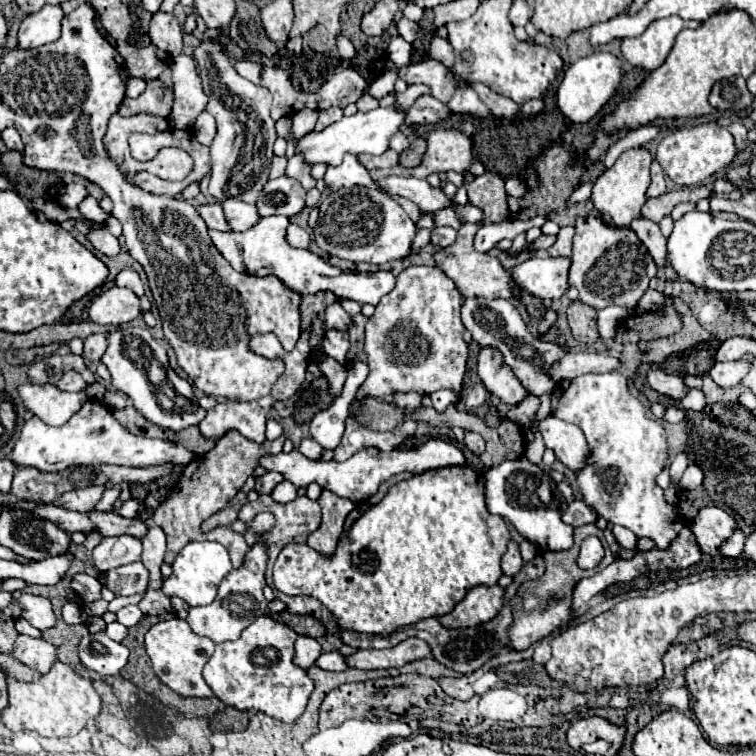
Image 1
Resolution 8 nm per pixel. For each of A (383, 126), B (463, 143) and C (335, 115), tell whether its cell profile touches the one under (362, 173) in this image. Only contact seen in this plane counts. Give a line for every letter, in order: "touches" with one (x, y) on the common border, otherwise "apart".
A: touches (342, 158)
B: touches (371, 177)
C: apart

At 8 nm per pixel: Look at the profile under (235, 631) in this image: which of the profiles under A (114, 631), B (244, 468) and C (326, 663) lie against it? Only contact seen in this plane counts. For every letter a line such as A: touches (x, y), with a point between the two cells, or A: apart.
A: apart
B: touches (243, 558)
C: apart

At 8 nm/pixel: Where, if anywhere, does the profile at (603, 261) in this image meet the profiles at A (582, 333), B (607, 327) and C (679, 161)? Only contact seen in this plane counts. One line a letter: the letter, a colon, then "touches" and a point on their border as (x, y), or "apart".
A: touches (587, 304)
B: touches (617, 305)
C: apart

